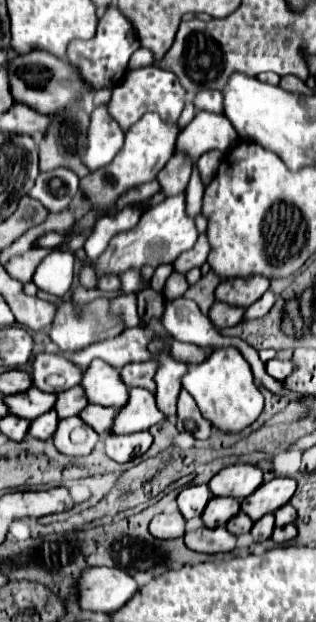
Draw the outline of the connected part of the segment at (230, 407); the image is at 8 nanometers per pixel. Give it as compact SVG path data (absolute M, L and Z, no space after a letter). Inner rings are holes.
M234 346L214 348L204 362L190 366L188 372L182 376L182 386L196 400L202 416L224 432L240 432L242 428L250 426L264 408L264 398L254 384L250 364Z

